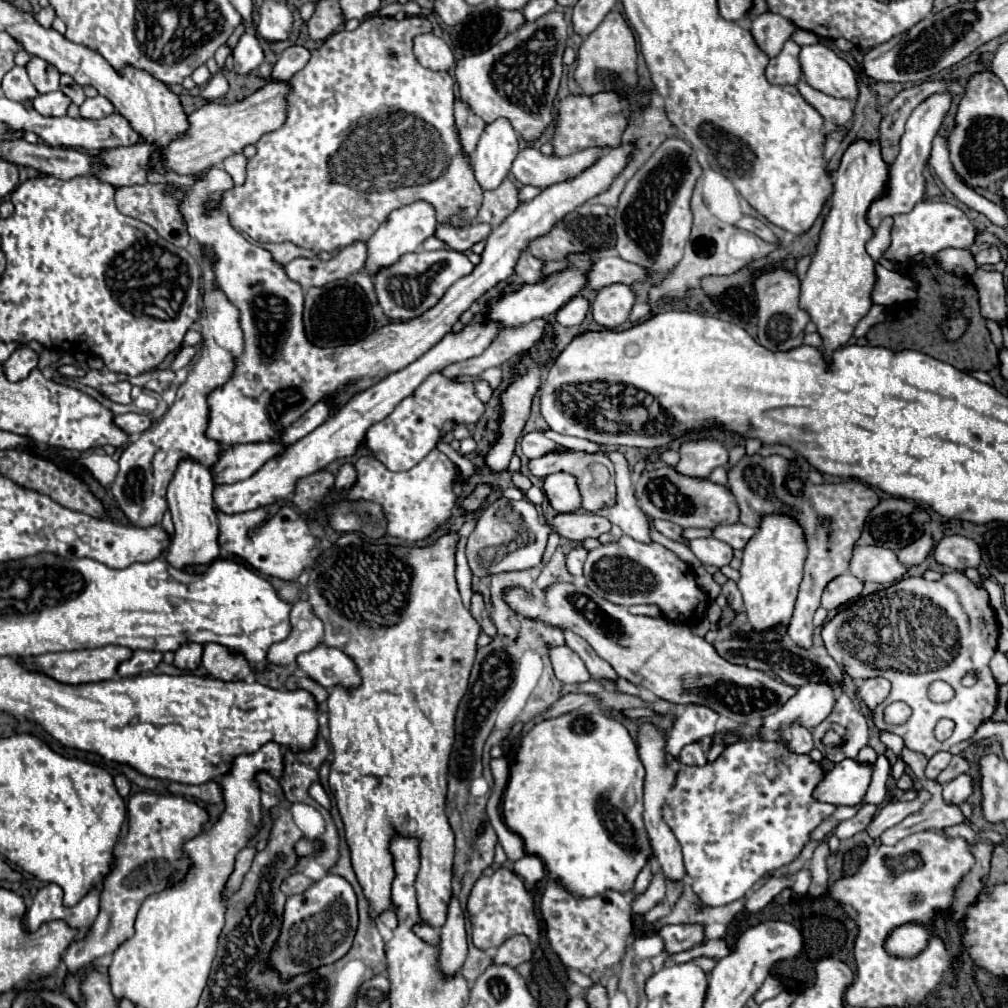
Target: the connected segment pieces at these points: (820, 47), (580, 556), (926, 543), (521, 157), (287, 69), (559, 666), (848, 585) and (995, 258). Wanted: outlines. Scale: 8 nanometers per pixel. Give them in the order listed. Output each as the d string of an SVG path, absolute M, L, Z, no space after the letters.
M824 43L804 45L800 51L800 67L804 81L810 83L814 89L842 99L858 97L854 69L828 45Z
M578 545L578 547L574 547L570 553L568 553L568 557L566 557L566 567L568 567L568 571L574 575L574 577L580 577L582 575L582 565L584 565L584 561L586 561L586 549L582 547L582 545Z
M924 533L922 539L906 545L904 549L898 551L898 561L902 561L902 565L906 565L906 567L920 565L926 559L926 555L930 553L932 547L934 547L934 541L932 541L930 533Z
M524 147L512 163L512 173L522 185L546 189L554 183L574 179L578 173L590 167L600 153L602 149L584 149L568 157L546 157L534 147Z
M292 45L282 51L282 57L274 65L272 79L290 79L310 61L310 51L302 45Z
M552 647L550 651L554 673L564 683L586 683L590 681L590 673L586 673L586 665L570 647Z
M844 573L844 575L832 579L828 583L828 587L824 589L822 607L828 611L838 609L840 605L844 605L848 601L858 599L862 593L862 587L864 587L864 583L858 581L858 577L854 577L852 573Z
M988 247L988 249L982 249L980 253L976 253L974 259L978 265L996 265L1000 261L1000 251L996 247Z

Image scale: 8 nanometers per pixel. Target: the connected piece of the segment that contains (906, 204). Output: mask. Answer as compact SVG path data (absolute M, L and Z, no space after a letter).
M948 91L944 93L934 93L928 99L924 99L908 117L906 121L906 131L900 137L900 151L896 161L890 167L890 179L888 179L888 197L878 199L872 203L868 211L868 223L876 229L884 217L892 217L898 213L910 213L910 209L924 199L926 195L926 177L924 177L924 167L926 161L930 159L930 149L932 149L932 139L938 133L948 109L952 103L952 95Z

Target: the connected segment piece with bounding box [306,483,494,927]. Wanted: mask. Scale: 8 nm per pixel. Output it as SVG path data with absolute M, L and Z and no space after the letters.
M480 483L474 487L472 493L464 495L460 499L460 509L462 515L454 517L448 525L448 529L444 533L440 533L438 537L432 537L428 545L424 547L416 547L416 545L390 545L390 543L380 543L380 541L364 541L358 533L340 533L334 541L330 541L326 545L326 549L322 549L322 557L318 557L318 565L314 565L314 569L310 569L310 581L306 585L306 593L308 593L308 601L316 613L316 617L324 623L324 645L326 647L336 647L342 649L358 667L358 673L362 677L362 683L354 689L346 689L342 685L336 685L332 689L332 693L328 695L328 717L330 717L330 737L328 743L332 747L332 755L334 761L330 765L330 791L336 799L340 817L344 821L344 833L346 833L346 843L350 847L350 857L352 857L352 867L354 873L364 889L364 895L370 903L370 917L376 919L380 917L386 909L394 909L394 903L390 901L390 881L394 881L394 861L390 861L390 837L394 837L394 833L402 833L402 837L418 837L418 841L422 841L422 861L420 861L420 869L418 869L418 881L414 883L414 889L418 893L418 909L420 909L420 917L424 923L432 925L432 927L442 927L446 923L446 901L450 901L450 893L452 893L452 857L454 857L454 833L450 829L450 823L446 819L444 813L444 801L446 801L446 775L448 775L448 759L450 759L450 751L454 745L454 715L458 709L458 703L462 701L466 689L468 689L468 675L472 671L474 665L474 657L476 657L476 649L478 649L478 637L480 637L480 625L478 621L472 617L470 609L464 607L460 593L456 589L456 579L454 579L454 571L456 571L456 545L460 541L460 529L462 525L476 515L482 505L486 503L486 499L492 495L494 487L490 483Z

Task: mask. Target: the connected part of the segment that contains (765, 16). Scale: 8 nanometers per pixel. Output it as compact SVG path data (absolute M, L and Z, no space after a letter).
M770 11L754 17L750 23L750 33L752 33L756 45L768 57L776 57L780 53L784 41L790 39L794 29L796 27L786 17L770 13Z

